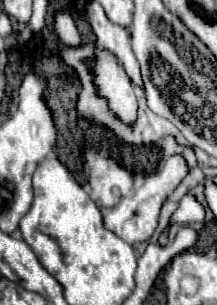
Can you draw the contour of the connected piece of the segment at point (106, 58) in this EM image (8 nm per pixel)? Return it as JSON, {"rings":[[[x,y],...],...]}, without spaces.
{"rings":[[[97,47],[93,57],[85,65],[93,77],[97,93],[107,101],[113,115],[125,125],[135,125],[137,121],[135,91],[131,79],[127,77],[117,57],[111,51]]]}

